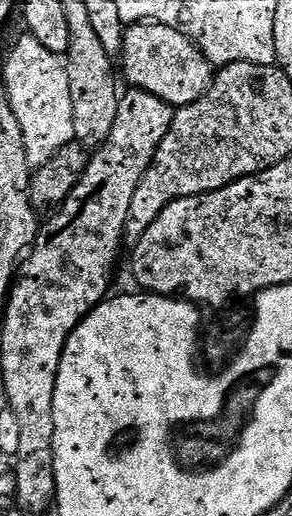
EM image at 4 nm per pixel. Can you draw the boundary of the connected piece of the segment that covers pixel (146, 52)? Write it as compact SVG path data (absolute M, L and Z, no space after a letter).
M139 21L127 26L120 56L120 75L130 82L131 88L152 93L152 97L160 97L160 101L177 109L200 101L214 83L215 74L215 68L187 35L181 35L163 23Z

